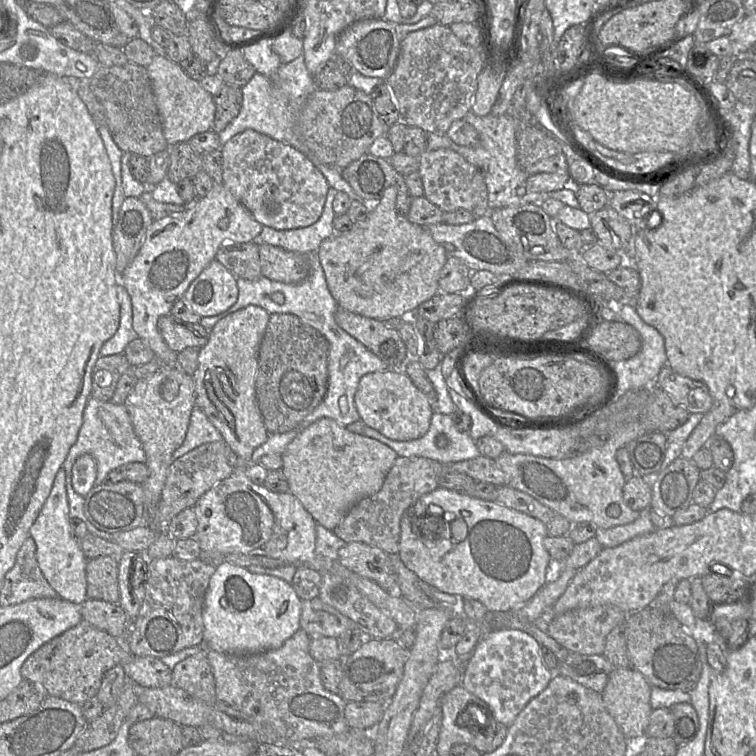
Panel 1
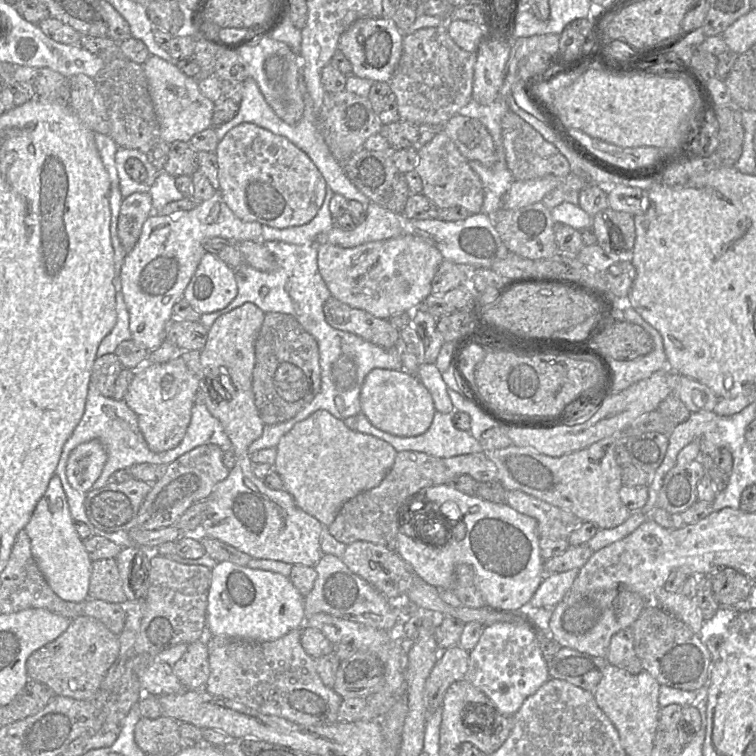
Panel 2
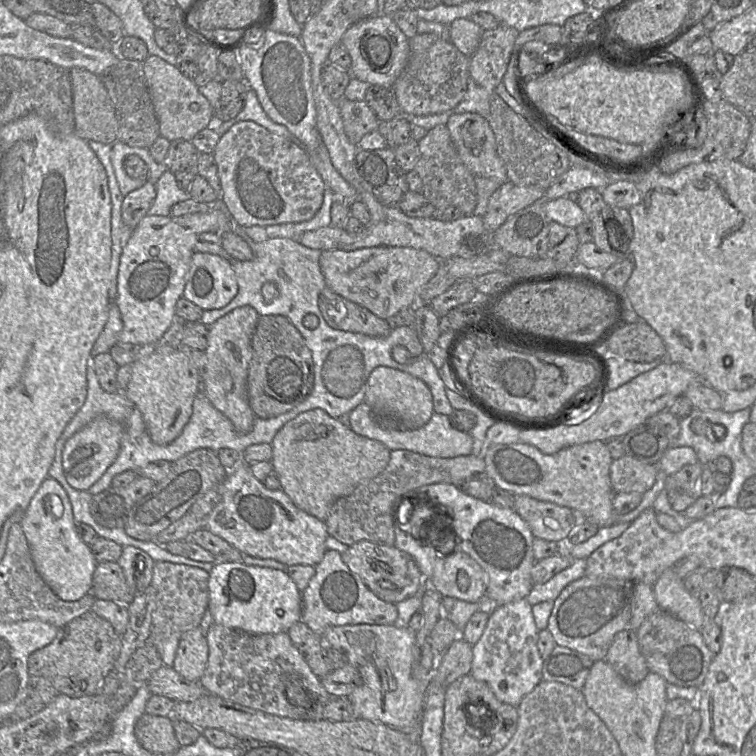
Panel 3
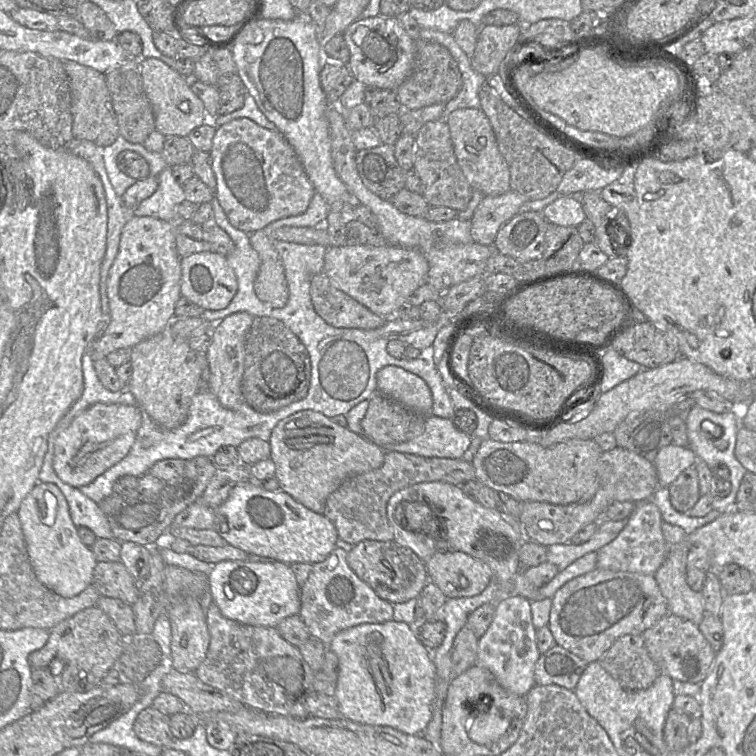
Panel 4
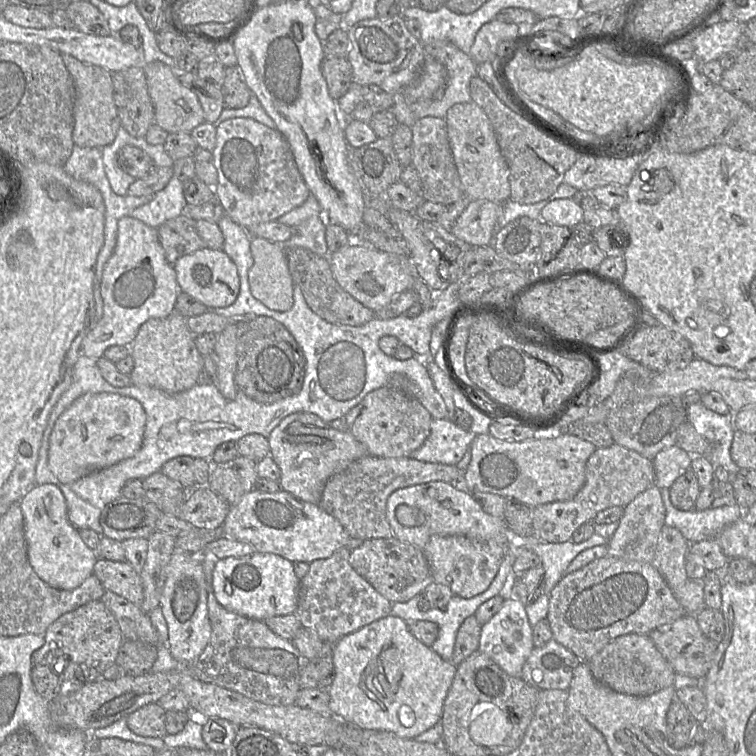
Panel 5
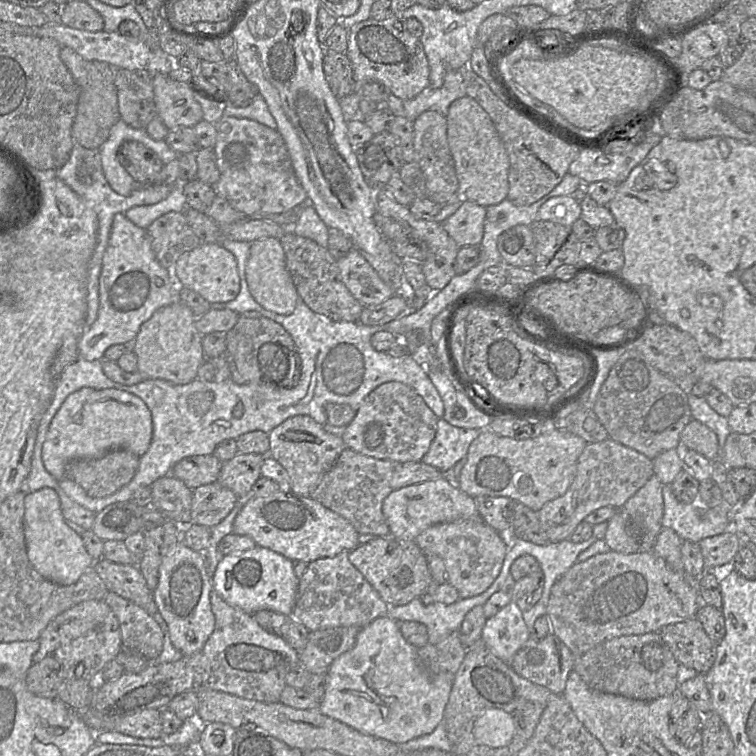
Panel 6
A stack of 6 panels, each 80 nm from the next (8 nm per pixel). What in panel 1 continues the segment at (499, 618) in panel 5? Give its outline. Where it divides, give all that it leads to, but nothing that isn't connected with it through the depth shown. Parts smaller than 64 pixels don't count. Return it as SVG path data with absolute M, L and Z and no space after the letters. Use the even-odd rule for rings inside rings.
M497 628L484 633L472 653L460 659L465 659L461 685L485 703L484 713L507 727L555 674L545 666L538 641L518 629Z

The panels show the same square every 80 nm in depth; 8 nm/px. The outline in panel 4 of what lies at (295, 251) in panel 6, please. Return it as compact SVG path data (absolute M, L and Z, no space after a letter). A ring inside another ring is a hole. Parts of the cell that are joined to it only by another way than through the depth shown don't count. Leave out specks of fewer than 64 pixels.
M325 272L311 279L310 296L315 312L336 328L372 330L386 319L337 289Z

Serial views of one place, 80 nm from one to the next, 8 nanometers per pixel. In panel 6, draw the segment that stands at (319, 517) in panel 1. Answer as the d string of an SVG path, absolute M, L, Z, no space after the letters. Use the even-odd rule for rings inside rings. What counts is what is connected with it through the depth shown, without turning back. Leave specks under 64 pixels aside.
M305 415L288 418L269 434L270 456L278 461L289 475L288 490L293 494L311 497L324 474L334 465L346 445L340 436L326 432L323 425Z

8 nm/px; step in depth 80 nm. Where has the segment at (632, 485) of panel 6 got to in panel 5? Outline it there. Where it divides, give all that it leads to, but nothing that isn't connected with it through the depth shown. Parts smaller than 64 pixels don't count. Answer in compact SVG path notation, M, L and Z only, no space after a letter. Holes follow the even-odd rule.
M614 443L613 445L611 445L610 447L607 447L607 448L597 448L595 450L595 452L589 457L589 459L586 463L585 483L584 483L583 487L580 489L580 491L572 499L566 500L566 501L556 501L556 502L545 503L545 504L542 504L542 505L532 508L533 525L534 525L534 529L535 529L535 538L537 538L540 541L548 542L548 543L564 543L566 541L572 541L571 539L572 539L574 532L583 523L585 523L587 521L592 521L596 525L596 523L594 522L594 518L596 517L596 515L600 511L605 510L609 507L613 507L613 506L625 507L632 500L634 500L640 493L642 493L643 491L645 491L646 489L648 489L649 487L654 485L654 483L655 483L655 473L654 473L653 462L651 460L643 457L642 455L640 455L636 451L627 449L623 446L616 444L616 443Z

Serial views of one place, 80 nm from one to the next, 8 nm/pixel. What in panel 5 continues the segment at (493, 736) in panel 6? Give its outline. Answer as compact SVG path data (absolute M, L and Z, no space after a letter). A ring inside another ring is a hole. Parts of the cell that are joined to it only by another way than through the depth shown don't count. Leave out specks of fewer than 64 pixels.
M478 703L483 713L470 722L471 739L480 745L496 746L510 734L512 724L505 712L491 703Z

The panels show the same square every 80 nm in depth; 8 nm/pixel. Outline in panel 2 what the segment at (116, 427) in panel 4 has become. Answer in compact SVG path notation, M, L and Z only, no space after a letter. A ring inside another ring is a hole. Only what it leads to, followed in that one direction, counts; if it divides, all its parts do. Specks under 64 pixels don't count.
M99 441L78 445L72 450L66 465L70 485L79 492L89 492L100 477L106 461L107 452Z

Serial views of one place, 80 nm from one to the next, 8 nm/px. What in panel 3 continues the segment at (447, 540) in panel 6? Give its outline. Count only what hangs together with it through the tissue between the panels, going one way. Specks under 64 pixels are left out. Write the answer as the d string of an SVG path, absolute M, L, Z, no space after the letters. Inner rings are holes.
M457 552L442 554L428 581L442 597L478 602L486 596L487 574L469 555Z

